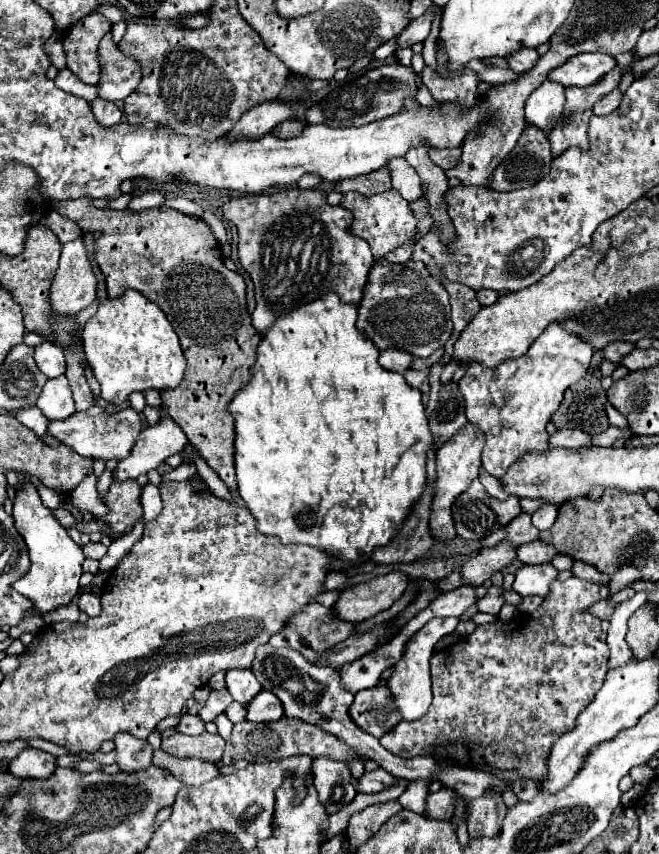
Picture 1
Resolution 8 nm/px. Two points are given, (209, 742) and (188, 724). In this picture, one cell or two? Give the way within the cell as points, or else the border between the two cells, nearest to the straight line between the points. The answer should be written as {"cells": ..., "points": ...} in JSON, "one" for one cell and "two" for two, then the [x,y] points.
{"cells":"two","points":[[177,733],[195,736],[200,735],[201,733],[203,733],[203,731],[206,731]]}

